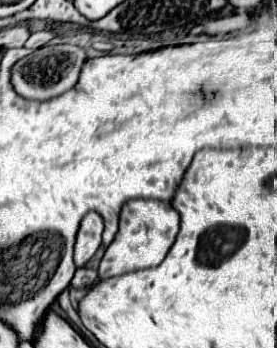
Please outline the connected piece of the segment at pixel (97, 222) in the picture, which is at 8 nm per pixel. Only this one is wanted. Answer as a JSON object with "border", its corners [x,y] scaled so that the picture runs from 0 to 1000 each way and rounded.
{"border":[[[332,606],[296,629],[289,658],[274,670],[274,704],[267,704],[274,767],[296,767],[354,721],[368,698],[368,664],[375,664],[375,641],[354,612]]]}

